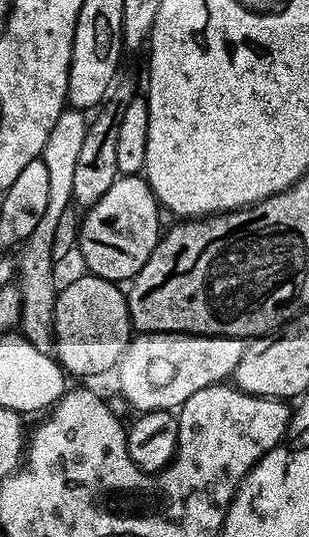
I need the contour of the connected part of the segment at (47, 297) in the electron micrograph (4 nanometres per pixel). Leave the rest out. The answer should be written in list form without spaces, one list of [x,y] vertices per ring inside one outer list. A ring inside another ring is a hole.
[[[64,110],[61,118],[57,118],[57,123],[49,133],[49,142],[45,142],[45,150],[42,159],[49,169],[49,206],[45,206],[45,218],[37,222],[37,230],[29,234],[23,241],[17,252],[17,283],[19,293],[23,299],[21,314],[17,325],[18,331],[26,340],[33,342],[37,350],[50,353],[55,347],[55,298],[57,295],[57,283],[55,284],[55,264],[51,259],[55,256],[55,235],[59,232],[59,223],[63,220],[63,215],[67,212],[67,204],[72,203],[73,194],[73,174],[77,170],[77,157],[81,155],[81,145],[85,142],[87,133],[88,117],[79,110]]]

